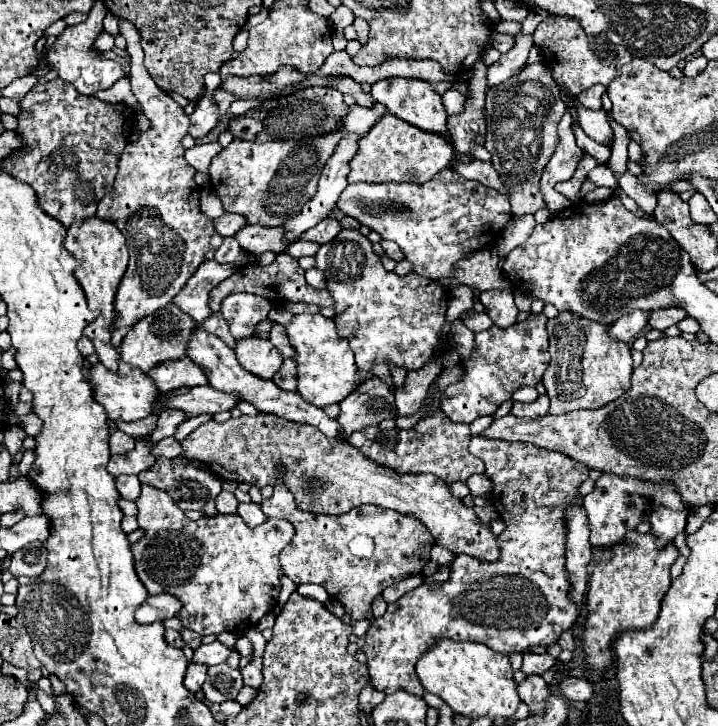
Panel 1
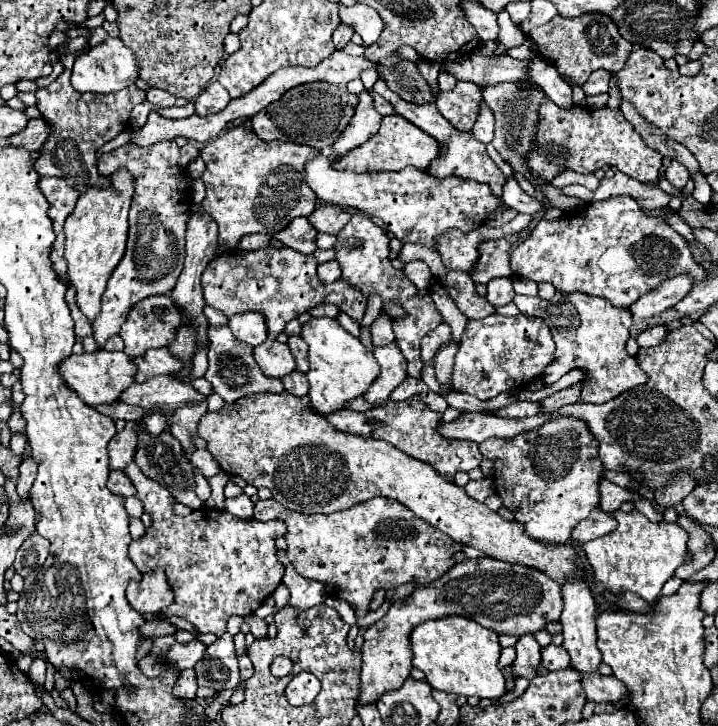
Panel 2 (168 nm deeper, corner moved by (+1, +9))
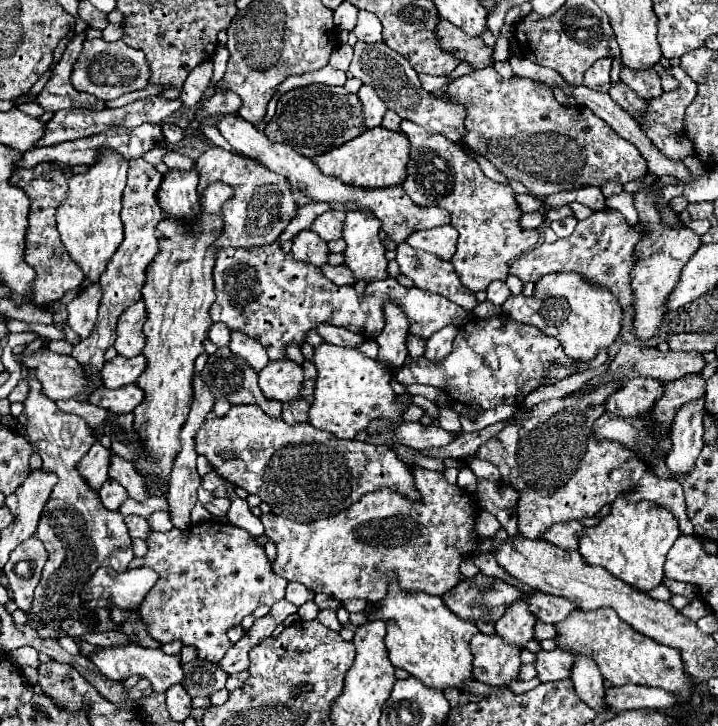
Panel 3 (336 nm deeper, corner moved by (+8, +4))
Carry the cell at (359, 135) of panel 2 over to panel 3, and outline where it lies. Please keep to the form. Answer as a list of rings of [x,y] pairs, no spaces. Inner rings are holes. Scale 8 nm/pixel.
[[[362,85],[360,91],[358,91],[358,97],[360,97],[360,103],[362,103],[362,113],[364,113],[366,129],[378,127],[380,121],[382,121],[382,115],[388,111],[386,105],[382,103],[378,93],[370,85]]]

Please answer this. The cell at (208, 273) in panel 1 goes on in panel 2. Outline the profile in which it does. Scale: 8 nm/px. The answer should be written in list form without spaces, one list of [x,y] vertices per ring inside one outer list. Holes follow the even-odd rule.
[[[205,306],[205,316],[209,320],[209,326],[225,326],[229,322],[229,318],[225,314],[221,314],[219,310],[215,310],[211,306]]]

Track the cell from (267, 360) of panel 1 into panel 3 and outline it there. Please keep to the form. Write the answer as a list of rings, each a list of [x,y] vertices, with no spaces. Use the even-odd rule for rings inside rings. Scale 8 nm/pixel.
[[[290,359],[270,361],[260,373],[262,393],[268,399],[278,399],[282,403],[286,403],[286,399],[294,399],[294,395],[300,395],[302,381],[302,367]]]

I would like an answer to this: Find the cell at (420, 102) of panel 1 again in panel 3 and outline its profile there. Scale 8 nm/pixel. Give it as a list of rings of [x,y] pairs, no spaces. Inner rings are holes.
[[[402,121],[400,129],[402,129],[402,133],[406,133],[410,137],[410,143],[412,143],[412,153],[410,153],[410,163],[408,163],[408,179],[402,183],[402,189],[408,191],[410,199],[414,199],[414,203],[436,205],[436,207],[450,211],[452,225],[460,233],[458,249],[452,259],[452,265],[454,265],[460,281],[474,293],[484,291],[496,279],[506,281],[508,267],[510,267],[508,261],[516,259],[516,255],[530,251],[538,243],[538,231],[522,231],[518,225],[518,219],[522,213],[516,207],[514,189],[510,185],[488,179],[480,171],[478,163],[460,145],[450,143],[446,137],[430,135],[428,131],[422,131],[422,127],[418,127],[410,121]]]

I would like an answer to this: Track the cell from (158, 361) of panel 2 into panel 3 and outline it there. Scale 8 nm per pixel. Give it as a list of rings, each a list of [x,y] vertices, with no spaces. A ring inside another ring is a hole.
[[[116,355],[112,361],[108,361],[102,369],[102,381],[108,389],[118,389],[128,383],[136,383],[142,371],[146,369],[148,361],[144,355],[136,355],[132,359]]]

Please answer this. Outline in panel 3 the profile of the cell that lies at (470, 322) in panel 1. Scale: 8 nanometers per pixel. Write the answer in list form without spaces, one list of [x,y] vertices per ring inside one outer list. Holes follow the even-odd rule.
[[[408,243],[396,247],[396,261],[400,271],[410,277],[416,287],[448,297],[468,313],[478,305],[474,293],[460,283],[450,261],[442,261],[436,255],[418,251]]]

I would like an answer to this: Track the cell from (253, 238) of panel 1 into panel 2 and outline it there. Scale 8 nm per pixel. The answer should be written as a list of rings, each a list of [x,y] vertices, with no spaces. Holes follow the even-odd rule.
[[[295,218],[283,232],[275,234],[275,240],[281,240],[287,248],[293,248],[301,254],[313,254],[317,250],[315,238],[317,230],[313,230],[307,218]]]

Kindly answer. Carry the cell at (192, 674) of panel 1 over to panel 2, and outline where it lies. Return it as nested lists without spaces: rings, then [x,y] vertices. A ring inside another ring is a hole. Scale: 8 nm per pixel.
[[[185,670],[179,674],[177,684],[173,686],[173,696],[175,698],[185,698],[185,700],[193,700],[197,692],[197,678],[195,678],[195,670]]]

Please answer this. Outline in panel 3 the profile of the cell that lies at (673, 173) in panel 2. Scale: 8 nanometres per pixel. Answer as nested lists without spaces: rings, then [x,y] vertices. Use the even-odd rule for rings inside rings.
[[[666,67],[666,73],[672,75],[678,81],[678,89],[668,91],[664,95],[660,95],[658,99],[648,101],[648,111],[646,111],[646,129],[644,133],[650,137],[650,141],[660,149],[660,151],[669,159],[682,159],[684,153],[694,155],[694,149],[690,147],[690,141],[682,135],[682,119],[684,119],[684,111],[686,107],[692,103],[694,95],[696,95],[696,83],[680,69],[680,67]]]

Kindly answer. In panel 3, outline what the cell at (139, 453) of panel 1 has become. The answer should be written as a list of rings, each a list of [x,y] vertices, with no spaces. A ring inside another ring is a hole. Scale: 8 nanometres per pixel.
[[[98,441],[90,447],[88,455],[82,457],[82,463],[78,463],[78,471],[82,471],[82,477],[90,483],[90,487],[98,489],[108,479],[108,467],[110,467],[110,449],[102,447]]]

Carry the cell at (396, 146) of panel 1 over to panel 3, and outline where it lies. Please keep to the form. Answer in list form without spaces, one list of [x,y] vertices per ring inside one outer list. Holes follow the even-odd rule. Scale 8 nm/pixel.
[[[374,127],[358,135],[358,139],[352,139],[350,143],[344,143],[342,147],[328,151],[326,155],[314,157],[314,163],[324,175],[334,175],[348,185],[390,187],[390,185],[404,183],[404,179],[408,177],[406,173],[408,159],[410,159],[410,139],[402,131]]]

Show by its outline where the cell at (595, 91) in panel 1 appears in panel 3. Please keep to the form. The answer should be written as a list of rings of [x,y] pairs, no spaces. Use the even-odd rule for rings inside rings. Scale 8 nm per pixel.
[[[598,59],[590,67],[590,71],[586,71],[584,85],[590,87],[590,89],[594,89],[594,91],[608,93],[608,89],[610,89],[610,67],[612,67],[610,59]]]

